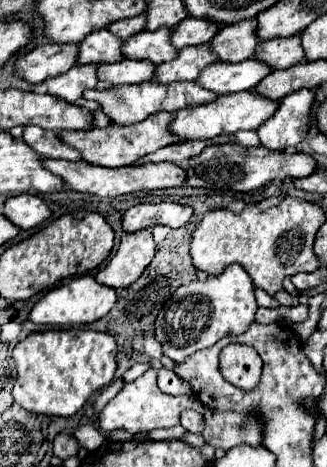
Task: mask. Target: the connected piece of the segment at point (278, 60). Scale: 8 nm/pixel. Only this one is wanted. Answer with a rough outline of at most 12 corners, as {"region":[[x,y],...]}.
{"region":[[298,35],[262,41],[256,59],[274,69],[304,61]]}

